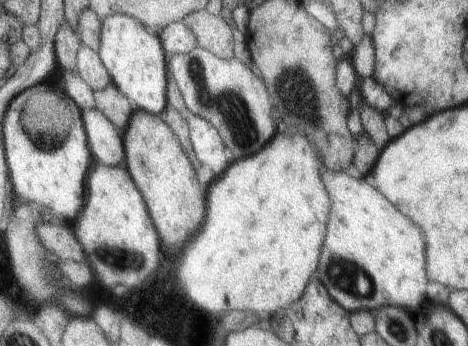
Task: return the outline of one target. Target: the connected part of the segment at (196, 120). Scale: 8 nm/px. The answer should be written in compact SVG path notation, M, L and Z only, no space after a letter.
M190 116L188 118L188 134L190 134L190 146L196 154L196 158L200 160L200 164L208 166L214 174L222 174L232 158L228 148L224 146L224 142L220 140L218 132L208 124L208 120L200 118L200 116Z

